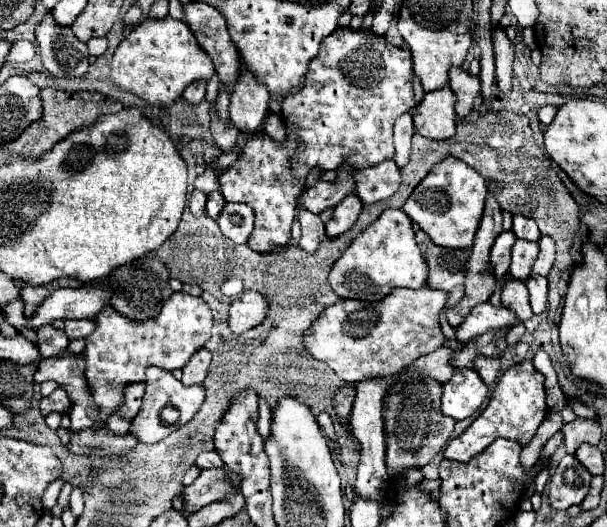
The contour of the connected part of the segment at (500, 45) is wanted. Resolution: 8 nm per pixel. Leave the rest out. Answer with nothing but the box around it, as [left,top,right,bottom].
[493,27,513,93]

